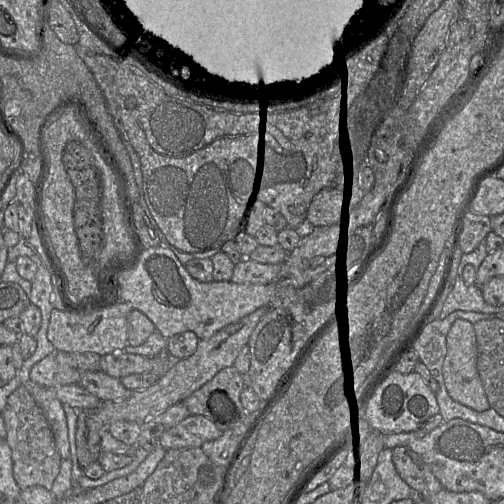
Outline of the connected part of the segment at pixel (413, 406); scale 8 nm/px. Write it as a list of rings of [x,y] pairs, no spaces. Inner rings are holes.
[[[393,371],[376,389],[369,401],[370,420],[375,429],[383,433],[415,431],[430,417],[439,413],[435,392],[417,372],[402,374]]]

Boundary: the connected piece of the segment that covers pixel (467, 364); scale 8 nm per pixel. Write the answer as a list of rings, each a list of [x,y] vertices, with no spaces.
[[[468,320],[453,322],[446,337],[446,356],[442,366],[444,383],[449,396],[455,401],[475,411],[490,408],[479,372],[477,369],[477,344],[474,325]]]

